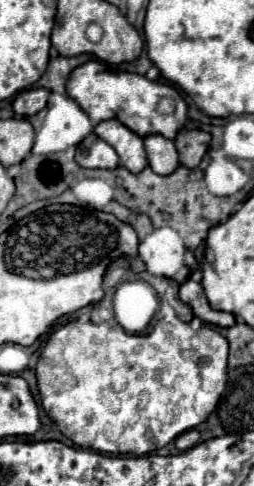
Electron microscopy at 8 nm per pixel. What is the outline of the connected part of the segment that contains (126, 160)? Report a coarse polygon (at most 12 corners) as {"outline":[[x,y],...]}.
{"outline":[[104,120],[94,132],[116,150],[120,166],[146,168],[144,140],[122,122]]}

